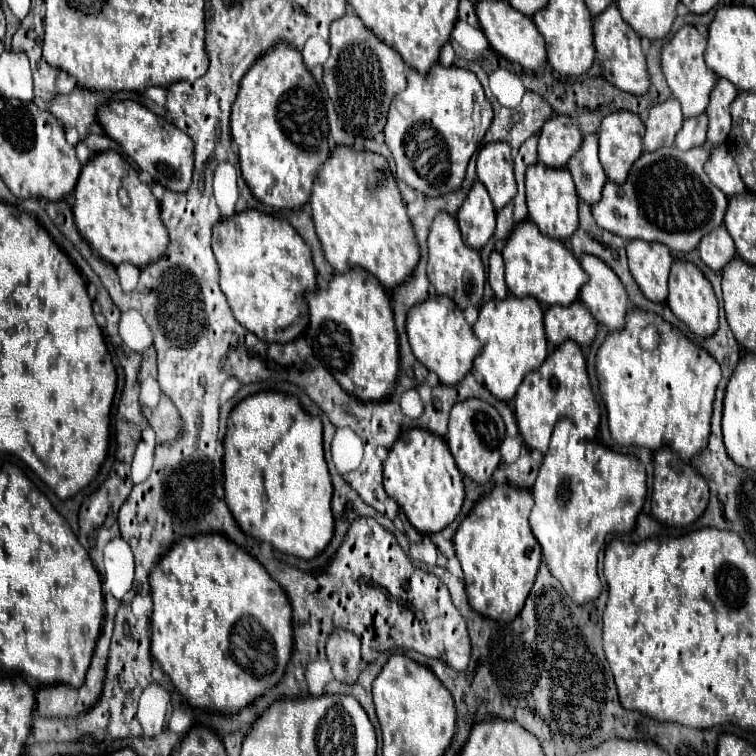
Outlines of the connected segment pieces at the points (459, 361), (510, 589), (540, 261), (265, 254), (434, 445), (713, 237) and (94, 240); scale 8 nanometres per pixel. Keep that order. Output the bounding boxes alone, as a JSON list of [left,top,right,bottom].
[[406,296,480,384],[454,484,540,622],[502,220,586,306],[212,210,316,344],[384,428,464,532],[698,226,736,270],[74,150,168,268]]

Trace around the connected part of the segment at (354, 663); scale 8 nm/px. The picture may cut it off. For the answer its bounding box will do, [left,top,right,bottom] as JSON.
[326,630,360,684]

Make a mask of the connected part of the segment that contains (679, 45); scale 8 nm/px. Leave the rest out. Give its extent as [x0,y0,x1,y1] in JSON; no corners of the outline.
[660,24,716,118]

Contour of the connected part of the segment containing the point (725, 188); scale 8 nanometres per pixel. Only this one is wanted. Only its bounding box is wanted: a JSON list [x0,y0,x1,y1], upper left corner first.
[704,144,746,198]

